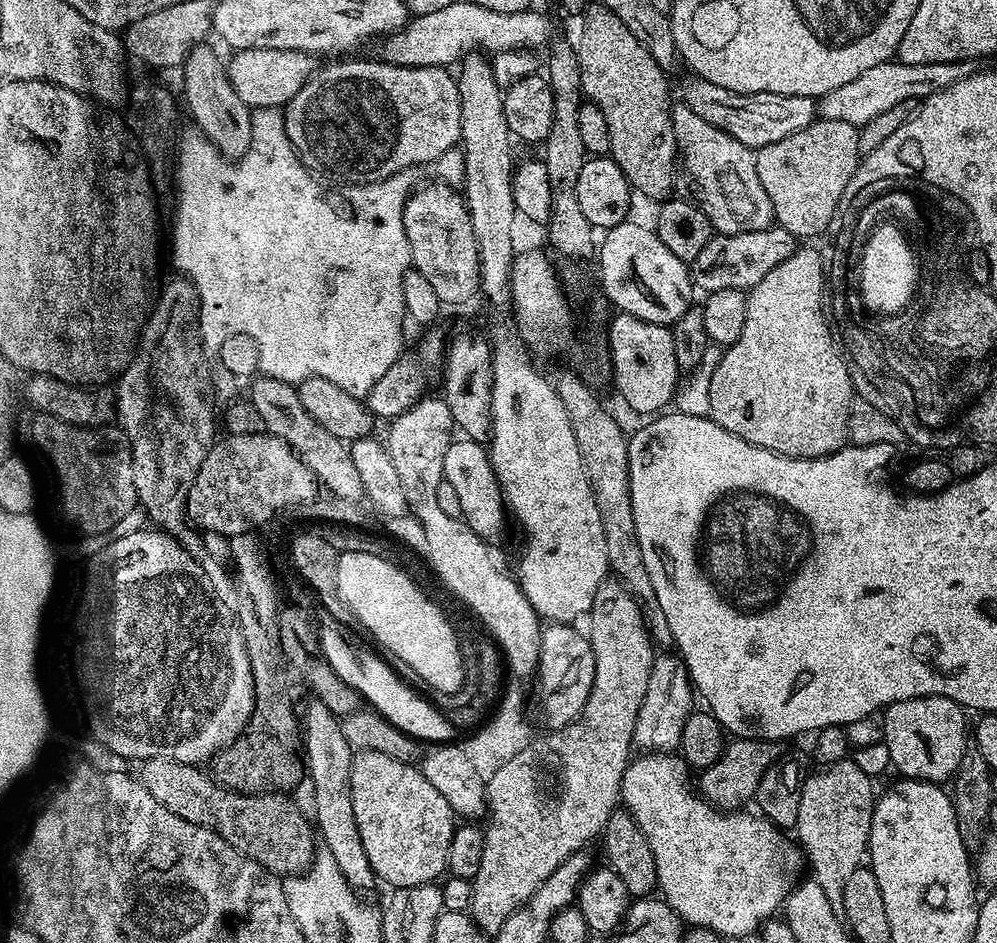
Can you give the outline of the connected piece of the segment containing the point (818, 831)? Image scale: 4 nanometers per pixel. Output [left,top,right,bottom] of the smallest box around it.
[795,758,877,914]

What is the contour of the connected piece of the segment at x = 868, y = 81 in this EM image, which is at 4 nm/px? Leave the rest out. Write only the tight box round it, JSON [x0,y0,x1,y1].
[818,58,973,126]

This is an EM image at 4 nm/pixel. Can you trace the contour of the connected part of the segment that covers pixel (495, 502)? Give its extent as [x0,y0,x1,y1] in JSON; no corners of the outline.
[444,438,506,538]

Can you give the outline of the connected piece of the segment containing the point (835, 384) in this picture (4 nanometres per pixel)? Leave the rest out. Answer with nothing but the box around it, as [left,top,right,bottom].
[710,246,854,460]

